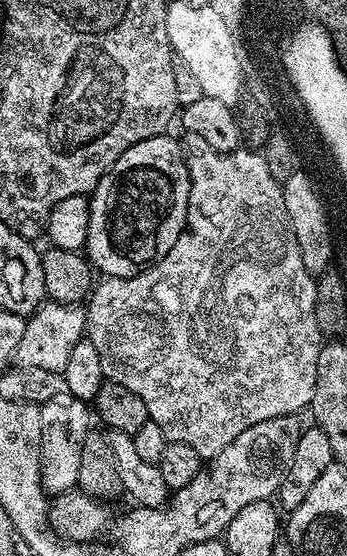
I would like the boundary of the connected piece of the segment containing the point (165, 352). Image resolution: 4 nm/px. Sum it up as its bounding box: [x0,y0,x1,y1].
[88,133,324,459]

